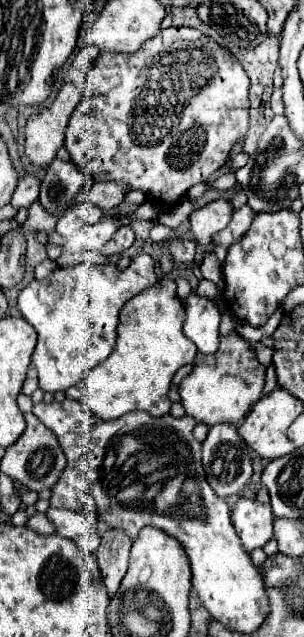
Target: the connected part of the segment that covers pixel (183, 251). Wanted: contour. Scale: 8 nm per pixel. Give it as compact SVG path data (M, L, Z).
M174 241L170 245L170 255L174 263L192 263L196 255L196 243L194 241Z

